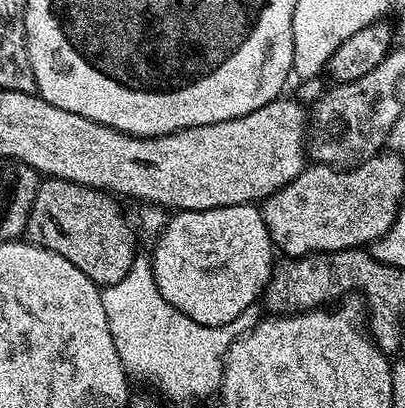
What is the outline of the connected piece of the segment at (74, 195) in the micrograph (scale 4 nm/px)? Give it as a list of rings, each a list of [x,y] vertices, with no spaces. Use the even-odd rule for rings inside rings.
[[[45,177],[36,189],[28,217],[27,241],[58,252],[58,256],[66,256],[74,268],[82,268],[82,272],[101,288],[118,284],[118,280],[130,272],[138,250],[136,234],[114,199],[111,193],[95,190],[92,186]]]

